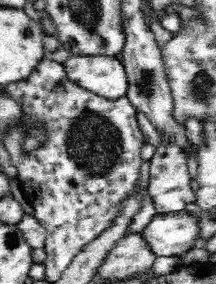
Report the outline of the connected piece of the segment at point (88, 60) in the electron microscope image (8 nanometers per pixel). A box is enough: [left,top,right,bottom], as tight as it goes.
[63,55,128,100]

